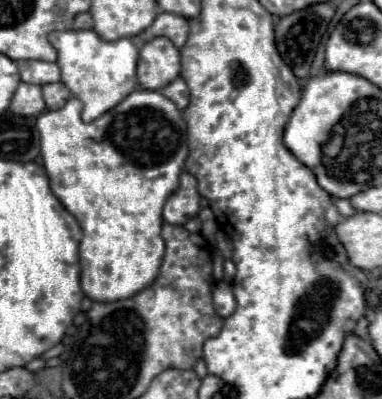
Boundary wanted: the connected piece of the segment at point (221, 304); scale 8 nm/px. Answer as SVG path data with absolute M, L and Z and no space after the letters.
M227 281L215 283L215 287L213 287L213 305L215 305L215 311L221 317L229 317L233 313L235 297L233 297L231 283L227 283Z

